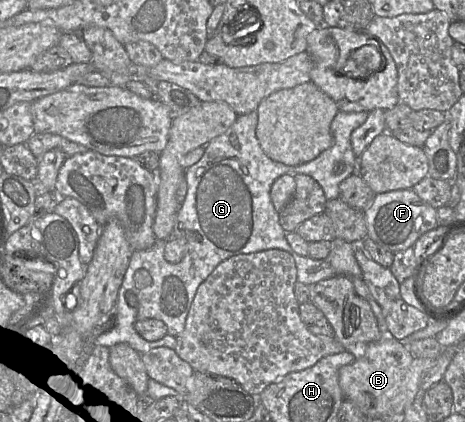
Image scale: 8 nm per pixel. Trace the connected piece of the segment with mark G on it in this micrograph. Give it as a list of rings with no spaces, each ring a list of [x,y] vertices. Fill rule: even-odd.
[[[257,110],[238,115],[235,122],[222,135],[212,139],[201,159],[185,170],[187,193],[176,215],[169,239],[184,240],[186,253],[176,264],[164,258],[166,240],[156,240],[148,249],[133,251],[121,287],[118,291],[114,326],[94,341],[94,345],[112,347],[126,343],[139,354],[151,349],[168,347],[175,350],[176,337],[185,327],[186,318],[200,284],[222,261],[239,254],[251,254],[269,249],[290,253],[295,261],[297,281],[312,286],[334,276],[362,278],[362,270],[355,258],[355,246],[340,238],[331,242],[329,255],[324,259],[300,256],[286,240],[286,232],[279,222],[270,189],[274,181],[284,174],[305,174],[315,179],[328,200],[340,198],[339,185],[351,174],[358,172],[358,158],[351,144],[352,132],[367,119],[369,112],[338,111],[330,130],[334,144],[315,159],[297,166],[288,166],[270,159],[262,150],[256,136]],[[344,163],[345,169],[336,173],[335,167]],[[139,269],[147,270],[152,282],[144,289],[134,285],[134,274]],[[143,319],[158,319],[167,326],[168,334],[160,340],[149,342],[135,330],[135,323]]]

